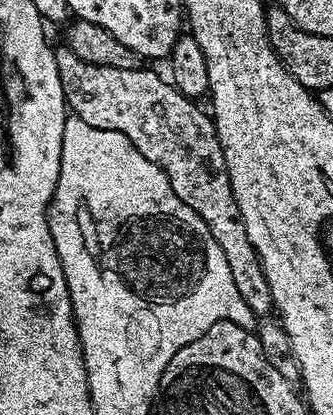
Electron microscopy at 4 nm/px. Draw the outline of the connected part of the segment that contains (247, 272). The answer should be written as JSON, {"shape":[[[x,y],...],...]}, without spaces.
{"shape":[[[66,45],[57,46],[55,53],[58,83],[62,85],[67,110],[86,121],[86,125],[94,125],[94,129],[122,133],[132,142],[134,149],[138,149],[138,153],[146,157],[146,161],[154,161],[154,165],[163,169],[170,181],[170,189],[174,189],[176,196],[186,205],[190,205],[190,209],[194,209],[194,213],[198,213],[202,221],[206,221],[214,241],[218,241],[218,249],[226,253],[226,265],[230,265],[234,285],[238,285],[238,293],[247,310],[257,317],[271,316],[274,308],[270,285],[266,281],[254,245],[250,245],[250,237],[246,233],[238,201],[232,192],[222,145],[216,135],[216,124],[213,123],[211,114],[205,108],[203,111],[199,102],[178,93],[178,89],[156,71],[147,71],[143,66],[138,69],[106,69],[106,65],[90,65],[82,61],[82,57],[74,57],[74,53]]]}

